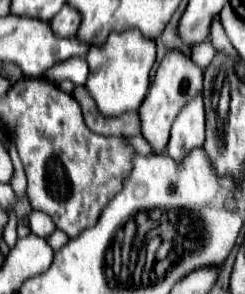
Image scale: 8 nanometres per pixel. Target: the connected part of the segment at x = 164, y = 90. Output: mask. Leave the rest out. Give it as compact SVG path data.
M171 48L163 60L159 62L159 68L155 72L155 78L149 86L149 94L145 96L141 108L139 108L139 116L141 116L141 132L143 136L149 140L149 144L153 146L155 154L161 154L163 148L167 146L169 140L169 132L171 132L171 124L175 120L175 116L179 114L179 110L203 88L203 70L191 60L191 56L187 56L183 50L179 48Z

